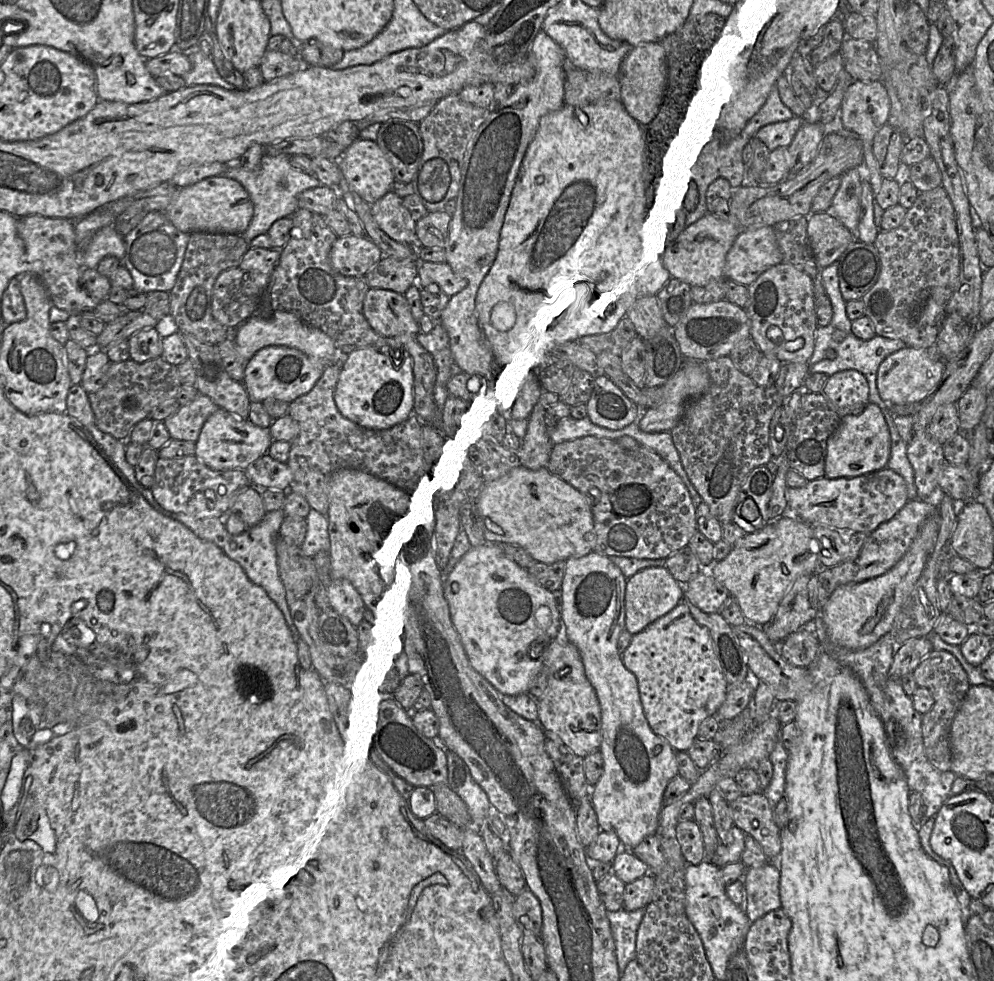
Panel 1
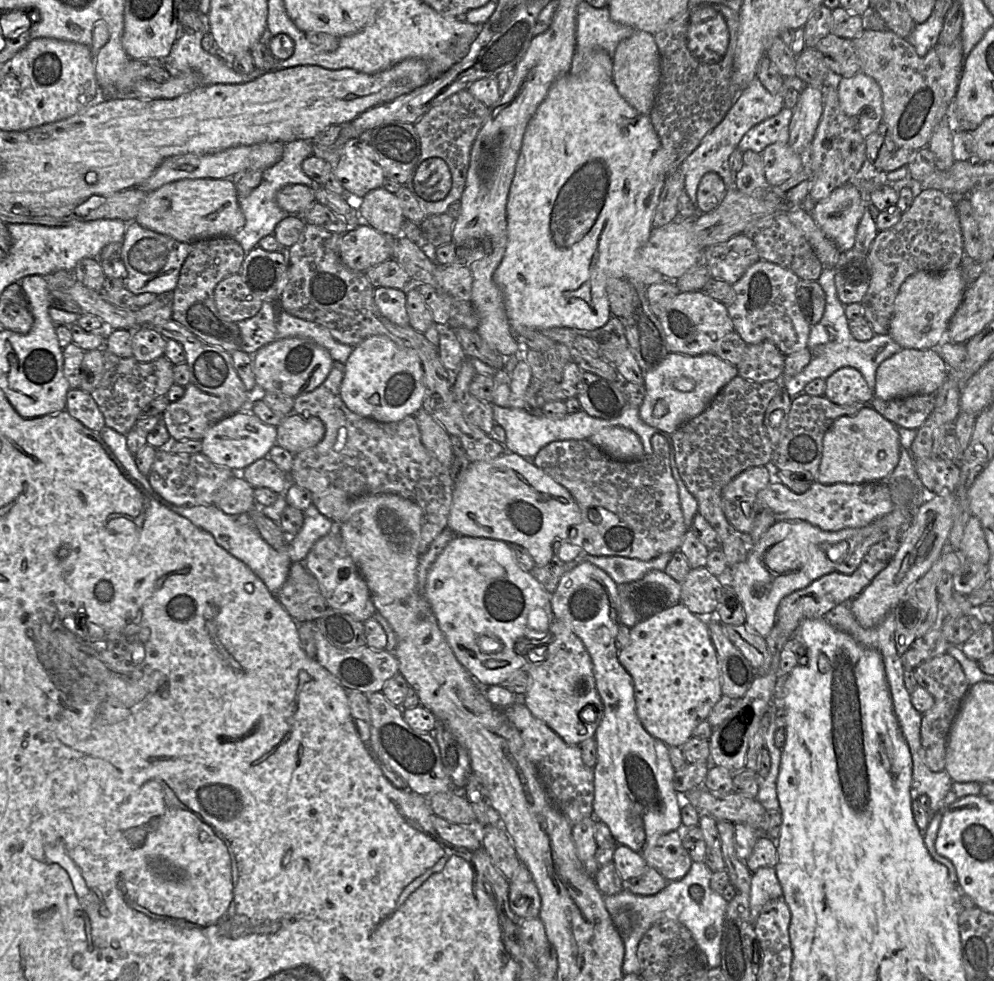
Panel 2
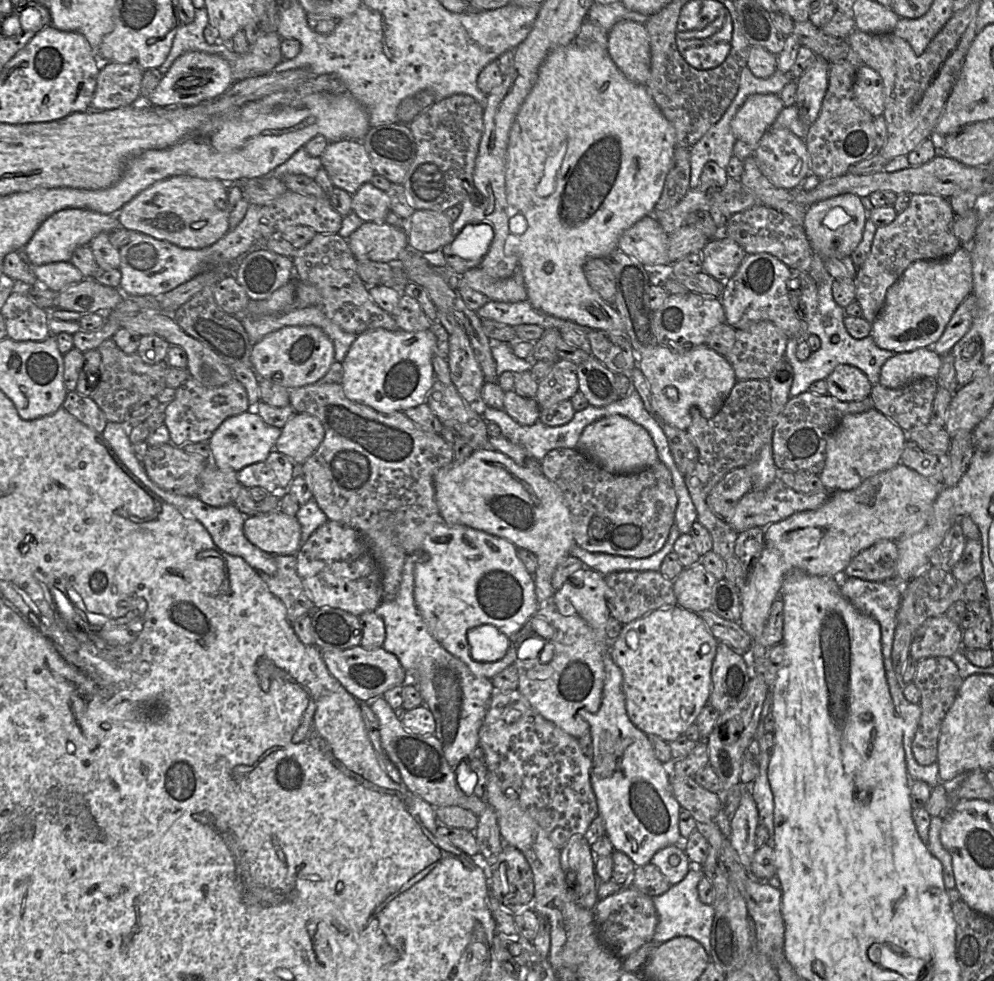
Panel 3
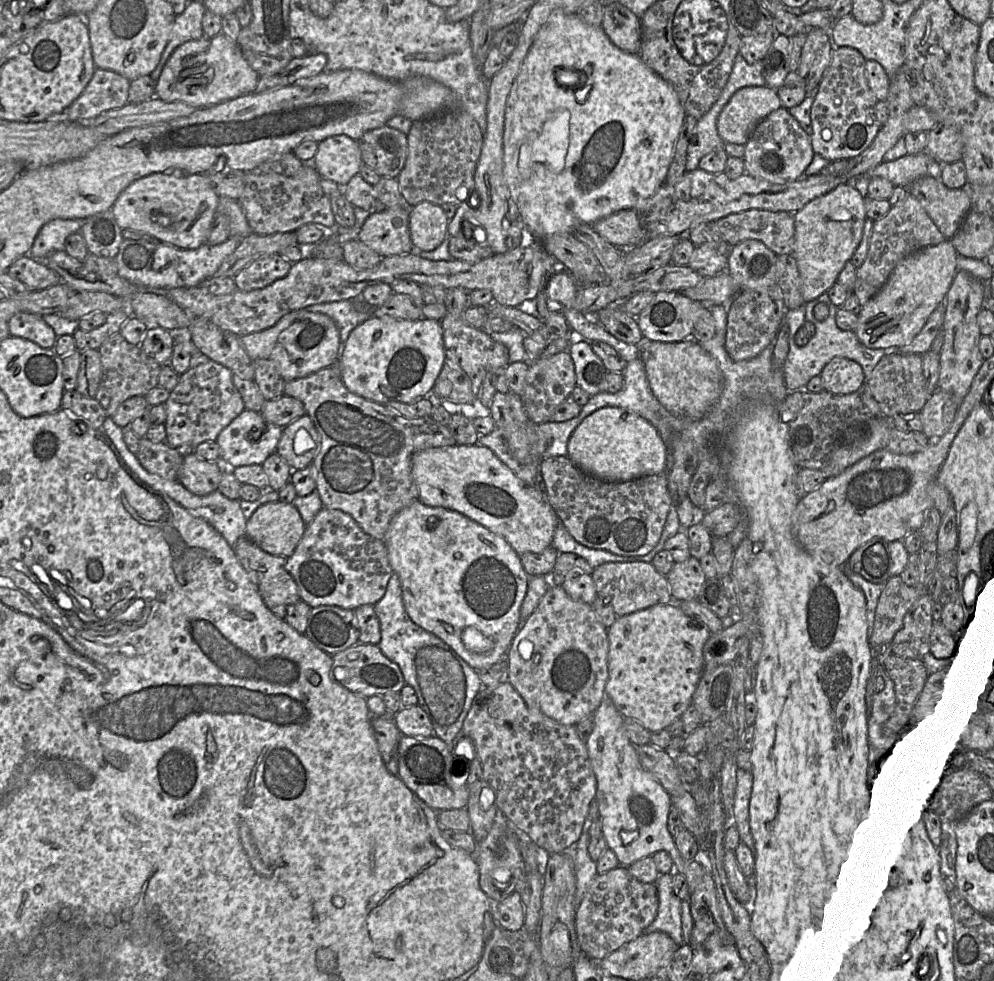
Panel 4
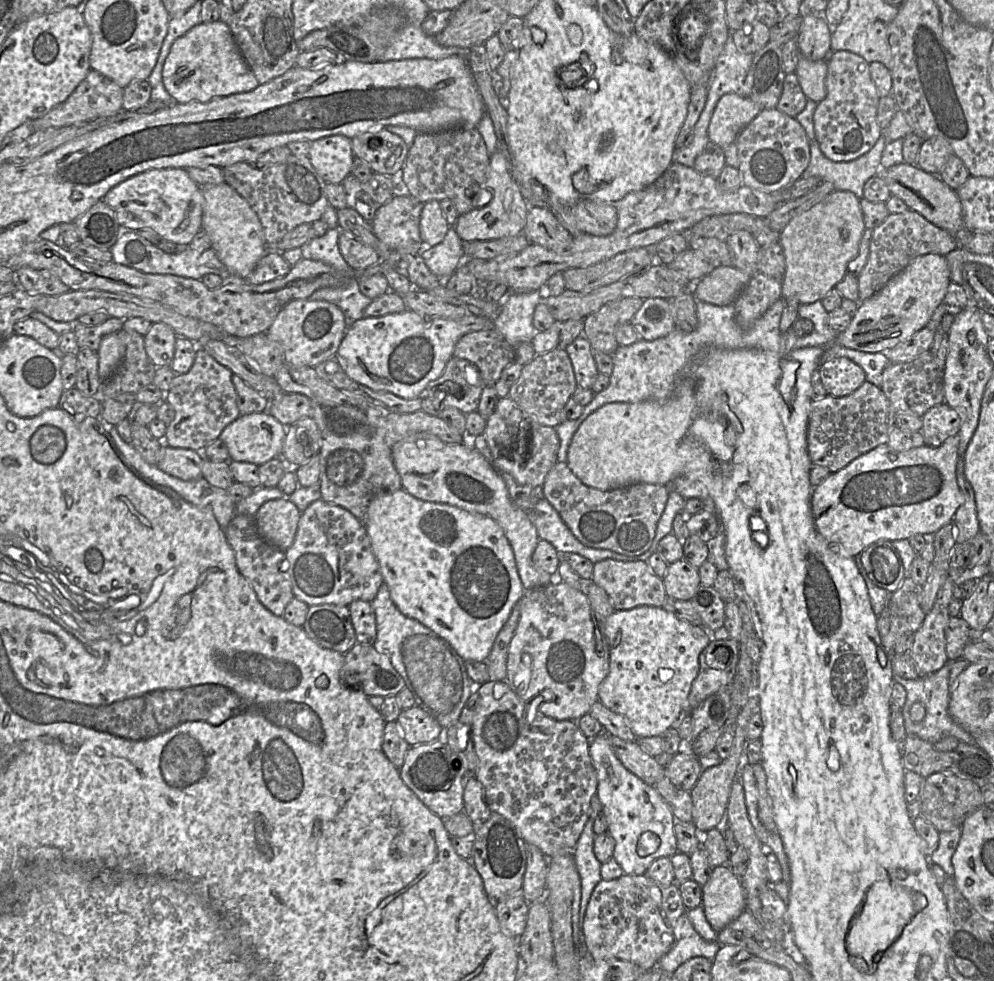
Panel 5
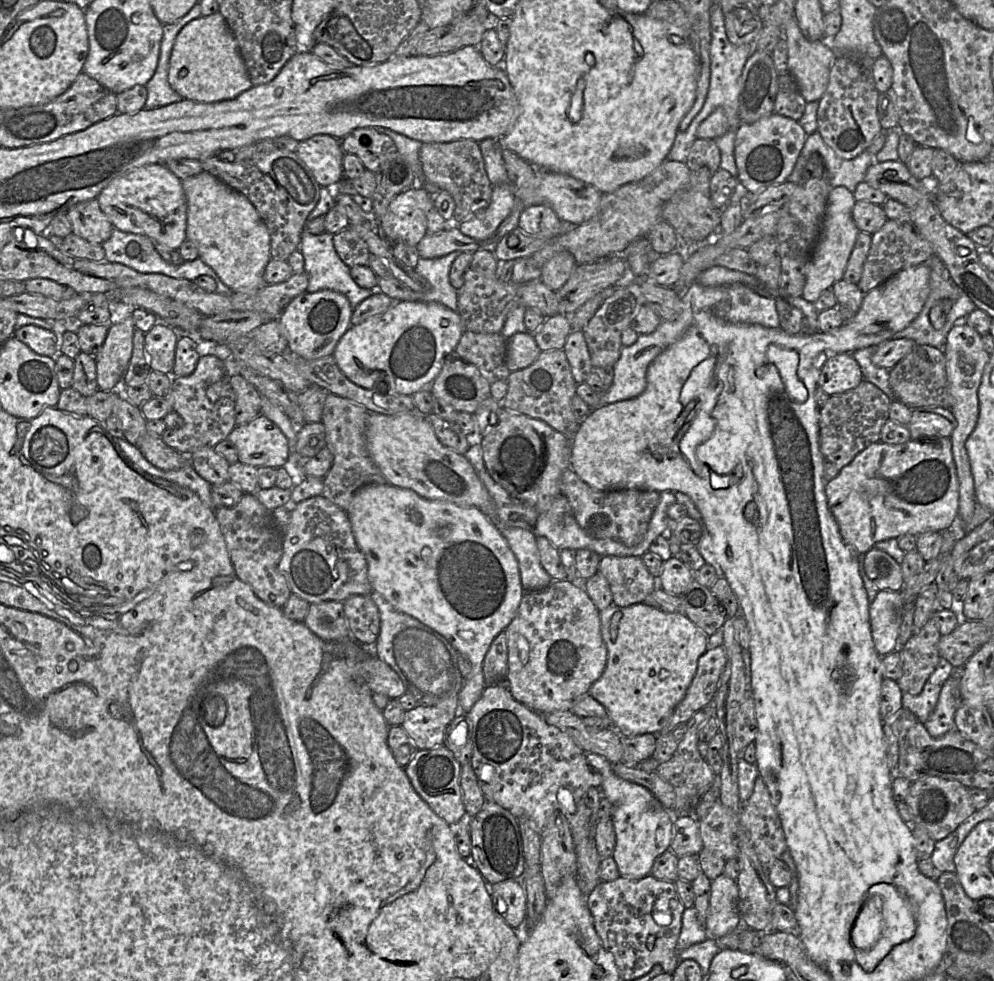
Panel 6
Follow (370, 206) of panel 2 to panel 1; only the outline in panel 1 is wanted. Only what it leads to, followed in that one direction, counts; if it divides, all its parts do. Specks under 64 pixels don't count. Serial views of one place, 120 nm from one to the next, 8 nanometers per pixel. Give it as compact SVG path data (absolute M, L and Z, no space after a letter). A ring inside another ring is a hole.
M388 192L371 205L372 215L379 228L392 240L412 245L418 243L416 221L403 204L403 199Z

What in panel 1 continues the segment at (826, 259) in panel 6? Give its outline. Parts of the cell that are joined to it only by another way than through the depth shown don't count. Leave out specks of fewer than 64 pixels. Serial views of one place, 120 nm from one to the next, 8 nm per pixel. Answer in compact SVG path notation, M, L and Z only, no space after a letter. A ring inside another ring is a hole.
M854 167L845 171L840 178L839 188L826 212L837 218L856 235L861 196L861 177L857 168Z

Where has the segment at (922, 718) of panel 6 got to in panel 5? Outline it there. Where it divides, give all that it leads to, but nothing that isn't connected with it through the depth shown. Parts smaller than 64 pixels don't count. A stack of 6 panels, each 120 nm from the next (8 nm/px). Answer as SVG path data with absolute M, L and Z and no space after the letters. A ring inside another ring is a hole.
M948 660L942 668L928 674L924 678L907 679L895 677L895 681L902 684L907 694L906 701L902 707L905 731L907 735L916 735L920 739L931 744L935 744L947 736L952 736L955 737L959 742L964 742L969 745L977 745L972 735L955 723L948 711L951 693L949 690L951 663L952 660ZM914 702L920 702L925 708L925 717L920 722L913 722L910 717L910 708Z

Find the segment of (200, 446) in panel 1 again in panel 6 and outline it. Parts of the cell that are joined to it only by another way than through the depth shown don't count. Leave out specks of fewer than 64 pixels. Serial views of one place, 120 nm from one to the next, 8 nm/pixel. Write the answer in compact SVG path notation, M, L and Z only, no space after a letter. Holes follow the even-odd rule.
M263 415L246 425L236 426L227 439L237 450L238 462L255 468L291 466L287 438Z

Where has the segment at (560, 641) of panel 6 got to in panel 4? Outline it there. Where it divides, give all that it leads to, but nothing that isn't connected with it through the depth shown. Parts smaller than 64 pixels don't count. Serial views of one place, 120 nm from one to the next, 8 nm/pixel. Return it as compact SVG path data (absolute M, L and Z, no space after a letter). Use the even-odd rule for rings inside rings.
M551 584L534 612L521 624L506 659L508 682L527 704L537 707L560 724L576 726L584 718L593 716L606 699L605 690L609 679L608 628L597 617L592 605L573 600L561 585Z

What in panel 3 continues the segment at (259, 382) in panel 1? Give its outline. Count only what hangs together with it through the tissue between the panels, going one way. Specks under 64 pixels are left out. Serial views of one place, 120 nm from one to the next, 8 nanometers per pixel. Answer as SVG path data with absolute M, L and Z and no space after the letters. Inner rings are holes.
M288 326L271 332L252 346L250 365L259 378L271 378L274 382L293 389L312 384L321 379L334 362L334 346L329 337L315 326Z

